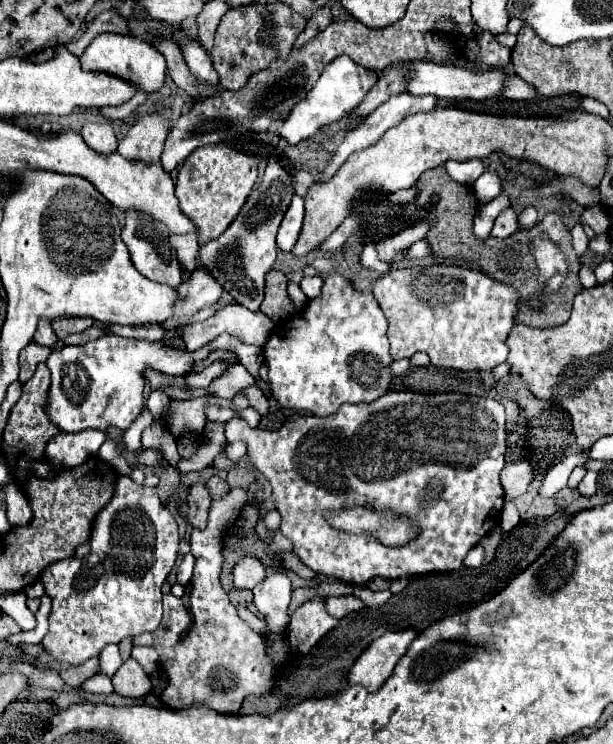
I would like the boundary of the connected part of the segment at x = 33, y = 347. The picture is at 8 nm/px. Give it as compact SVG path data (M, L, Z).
M28 344L28 348L24 352L20 352L20 380L26 382L32 378L36 366L40 362L46 362L46 358L50 356L50 348L44 348L40 344Z

